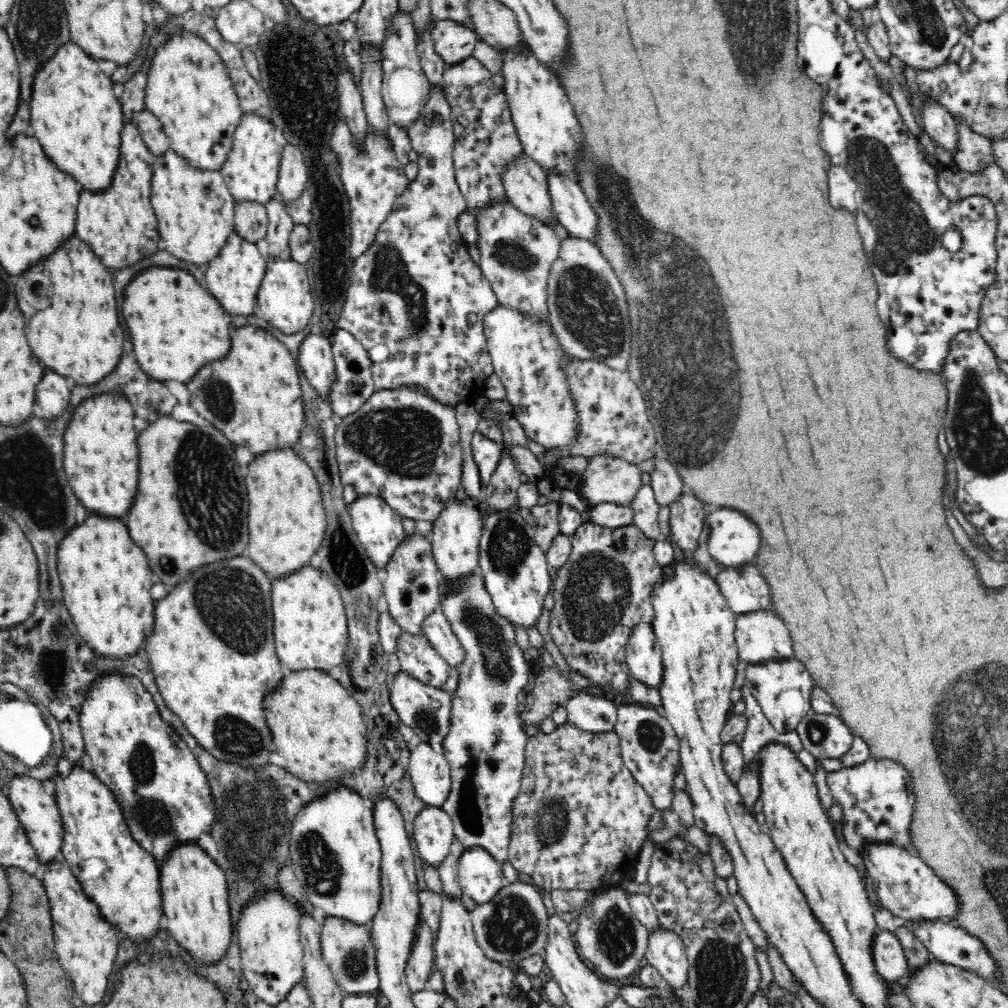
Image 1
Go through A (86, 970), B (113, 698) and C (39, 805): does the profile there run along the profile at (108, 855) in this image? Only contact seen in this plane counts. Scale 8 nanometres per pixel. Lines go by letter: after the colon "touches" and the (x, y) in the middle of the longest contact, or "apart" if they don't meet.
A: touches (84, 893)
B: touches (123, 818)
C: touches (62, 823)

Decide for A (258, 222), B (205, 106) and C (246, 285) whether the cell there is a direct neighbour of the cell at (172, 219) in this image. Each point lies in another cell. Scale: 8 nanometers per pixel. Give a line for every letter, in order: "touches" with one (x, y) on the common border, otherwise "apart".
A: touches (233, 218)
B: touches (190, 165)
C: touches (220, 250)

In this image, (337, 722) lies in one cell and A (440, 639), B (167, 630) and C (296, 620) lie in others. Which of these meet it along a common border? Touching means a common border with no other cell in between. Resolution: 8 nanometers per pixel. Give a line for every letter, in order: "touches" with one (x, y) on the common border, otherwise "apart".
A: apart
B: touches (266, 715)
C: touches (305, 670)

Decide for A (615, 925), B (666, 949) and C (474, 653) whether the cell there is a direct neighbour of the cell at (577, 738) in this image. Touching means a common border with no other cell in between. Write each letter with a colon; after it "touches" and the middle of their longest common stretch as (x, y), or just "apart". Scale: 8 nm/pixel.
A: touches (608, 887)
B: apart
C: touches (516, 796)

